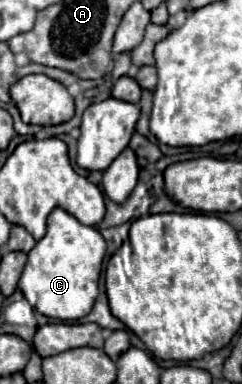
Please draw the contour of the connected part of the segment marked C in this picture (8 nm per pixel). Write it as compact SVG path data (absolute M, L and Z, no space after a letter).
M55 208L47 218L47 234L29 252L19 290L39 314L55 320L79 320L91 312L98 296L103 258L105 240L99 230L77 222L69 212Z

